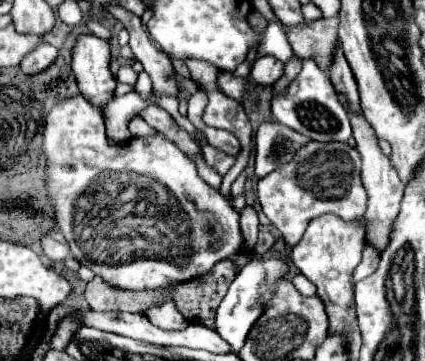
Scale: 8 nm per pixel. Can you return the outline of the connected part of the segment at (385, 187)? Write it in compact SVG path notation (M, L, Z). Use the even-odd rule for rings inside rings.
M349 115L351 125L353 125L353 137L357 141L357 151L361 153L363 159L363 169L361 169L361 179L363 179L363 187L367 191L367 211L365 211L365 223L367 223L367 243L377 249L377 253L383 251L383 247L387 247L387 243L391 241L391 227L399 215L399 207L401 207L401 199L403 199L403 189L405 185L399 181L397 171L391 167L389 157L385 157L377 145L377 137L375 131L371 129L371 125L367 123L367 119L363 115Z

